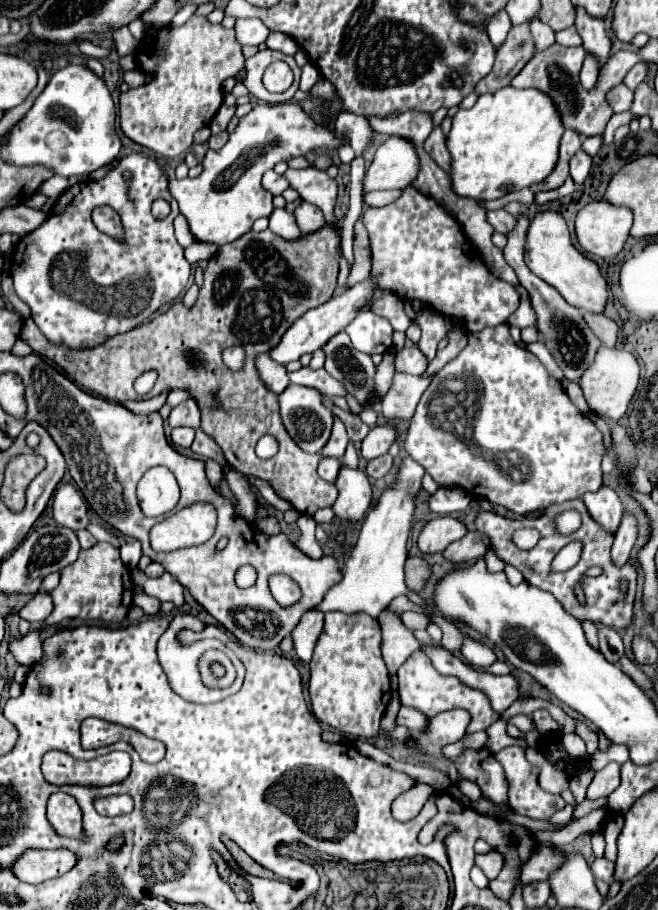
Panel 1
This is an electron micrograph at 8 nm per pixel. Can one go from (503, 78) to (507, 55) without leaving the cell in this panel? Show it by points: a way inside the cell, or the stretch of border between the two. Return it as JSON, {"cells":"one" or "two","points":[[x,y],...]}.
{"cells":"one","points":[[505,67]]}

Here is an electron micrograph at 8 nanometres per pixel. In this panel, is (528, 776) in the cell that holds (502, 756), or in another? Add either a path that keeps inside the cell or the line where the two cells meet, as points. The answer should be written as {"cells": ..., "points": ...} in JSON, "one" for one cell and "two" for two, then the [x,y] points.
{"cells":"one","points":[[512,772]]}

